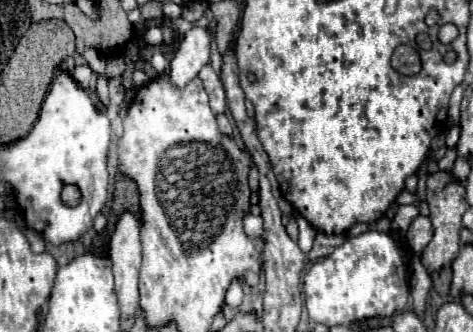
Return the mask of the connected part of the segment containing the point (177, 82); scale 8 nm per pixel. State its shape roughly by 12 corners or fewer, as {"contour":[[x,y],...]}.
{"contour":[[203,26],[191,28],[169,68],[175,88],[185,88],[209,62],[211,36]]}

